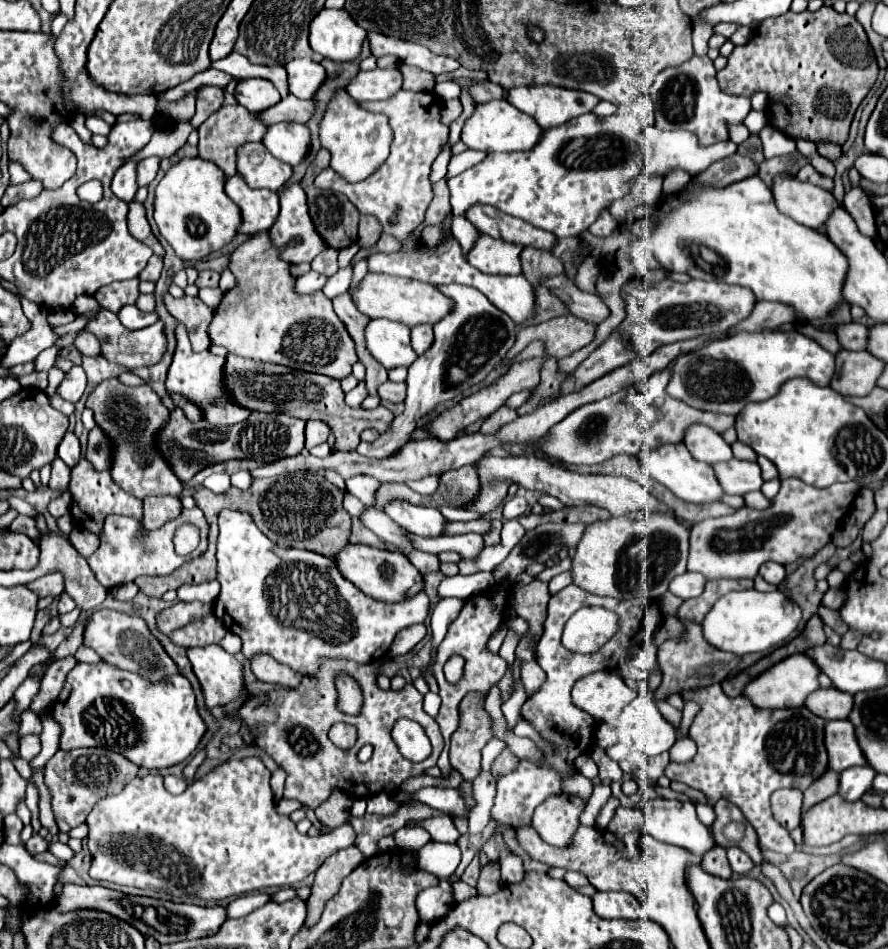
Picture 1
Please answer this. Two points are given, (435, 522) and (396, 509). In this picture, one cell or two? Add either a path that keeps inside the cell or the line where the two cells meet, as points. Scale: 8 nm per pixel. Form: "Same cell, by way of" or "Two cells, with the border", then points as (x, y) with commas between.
Same cell, by way of (400, 518)

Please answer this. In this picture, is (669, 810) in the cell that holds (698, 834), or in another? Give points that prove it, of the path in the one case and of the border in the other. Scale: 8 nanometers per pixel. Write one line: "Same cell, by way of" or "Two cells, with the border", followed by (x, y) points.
Same cell, by way of (685, 821)

